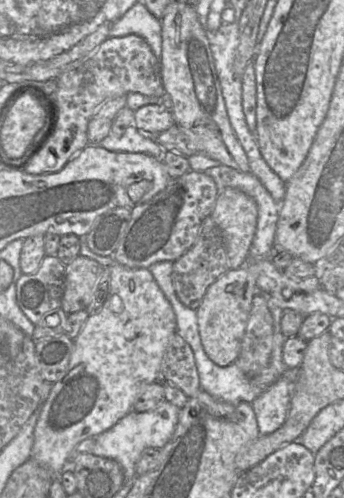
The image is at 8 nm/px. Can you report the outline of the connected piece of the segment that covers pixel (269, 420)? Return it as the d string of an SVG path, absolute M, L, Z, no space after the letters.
M285 375L251 403L260 435L269 435L286 421L292 395L292 384Z

